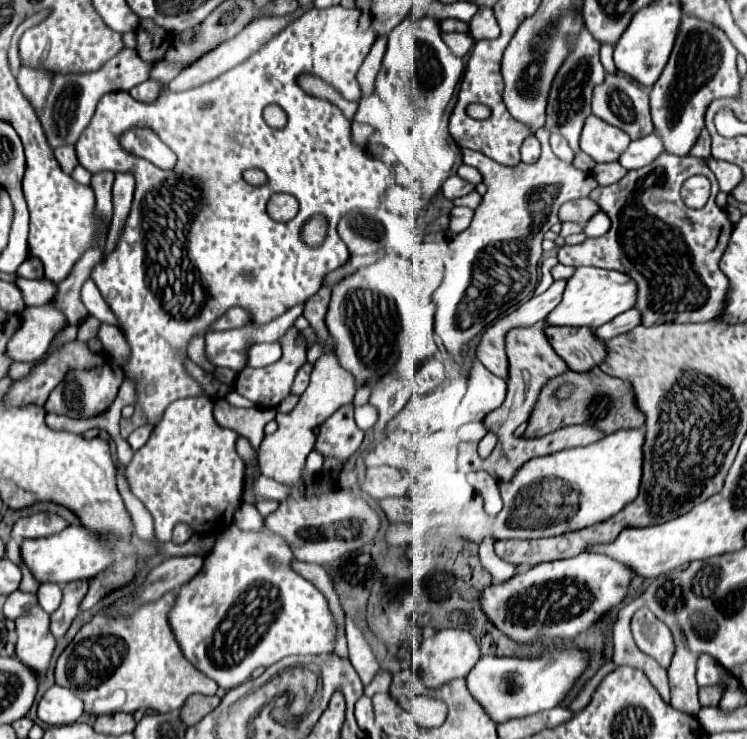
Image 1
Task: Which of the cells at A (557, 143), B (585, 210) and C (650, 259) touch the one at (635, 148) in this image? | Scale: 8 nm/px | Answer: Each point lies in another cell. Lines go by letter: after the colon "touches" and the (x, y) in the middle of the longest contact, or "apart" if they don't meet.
A: apart
B: apart
C: touches (646, 165)

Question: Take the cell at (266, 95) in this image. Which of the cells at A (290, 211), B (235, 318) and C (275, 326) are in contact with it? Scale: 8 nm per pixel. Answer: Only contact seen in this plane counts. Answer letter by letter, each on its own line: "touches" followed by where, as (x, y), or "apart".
A: touches (283, 194)
B: touches (229, 309)
C: touches (278, 315)

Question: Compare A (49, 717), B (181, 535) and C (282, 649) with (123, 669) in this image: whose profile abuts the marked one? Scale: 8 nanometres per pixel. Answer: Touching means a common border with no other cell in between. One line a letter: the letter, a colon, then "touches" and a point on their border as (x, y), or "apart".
A: touches (75, 694)
B: apart
C: touches (182, 650)

